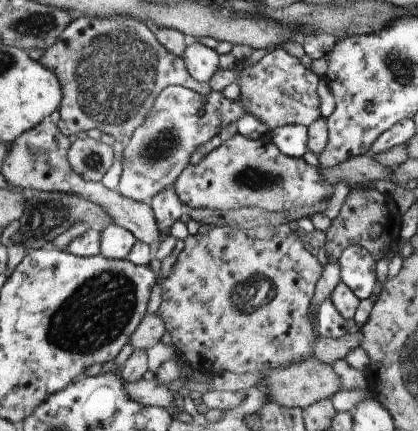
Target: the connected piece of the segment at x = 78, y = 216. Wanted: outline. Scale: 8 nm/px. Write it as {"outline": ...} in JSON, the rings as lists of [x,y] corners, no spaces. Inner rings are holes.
{"outline":[[[39,191],[29,202],[26,202],[25,216],[21,218],[21,242],[23,246],[32,251],[43,245],[51,245],[57,238],[67,232],[75,223],[87,223],[97,228],[108,227],[115,224],[111,215],[97,203],[82,199],[69,193]]]}

